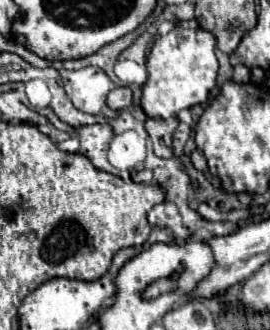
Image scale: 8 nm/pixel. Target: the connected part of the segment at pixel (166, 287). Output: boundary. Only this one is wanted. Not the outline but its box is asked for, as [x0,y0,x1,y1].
[143,274,177,300]

